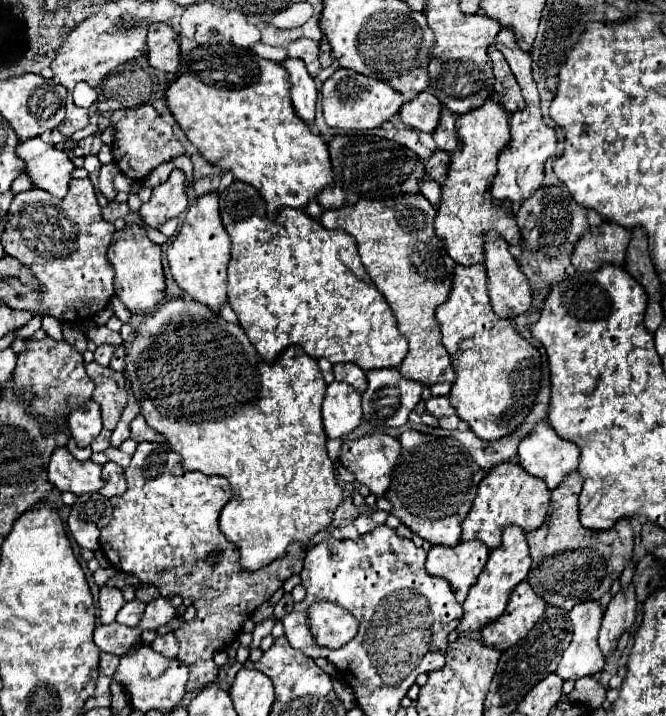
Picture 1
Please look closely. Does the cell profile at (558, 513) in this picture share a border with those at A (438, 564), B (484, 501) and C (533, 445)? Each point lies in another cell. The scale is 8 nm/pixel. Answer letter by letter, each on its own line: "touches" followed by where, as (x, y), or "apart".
A: apart
B: touches (546, 515)
C: touches (563, 480)

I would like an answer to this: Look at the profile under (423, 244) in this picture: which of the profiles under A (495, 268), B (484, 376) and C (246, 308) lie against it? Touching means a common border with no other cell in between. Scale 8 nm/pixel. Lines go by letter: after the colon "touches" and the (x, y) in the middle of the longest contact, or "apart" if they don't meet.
A: apart
B: touches (439, 326)
C: touches (373, 284)

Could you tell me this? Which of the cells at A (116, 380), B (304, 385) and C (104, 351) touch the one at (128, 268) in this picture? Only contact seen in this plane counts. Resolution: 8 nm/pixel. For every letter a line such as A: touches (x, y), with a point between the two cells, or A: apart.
A: apart
B: touches (156, 308)
C: apart

